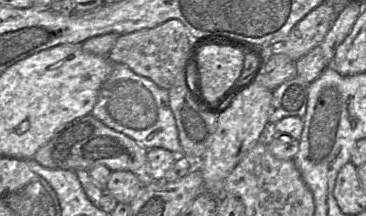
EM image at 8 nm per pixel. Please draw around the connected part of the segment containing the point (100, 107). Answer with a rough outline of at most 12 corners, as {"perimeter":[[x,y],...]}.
{"perimeter":[[112,65],[91,115],[182,154],[168,90]]}

